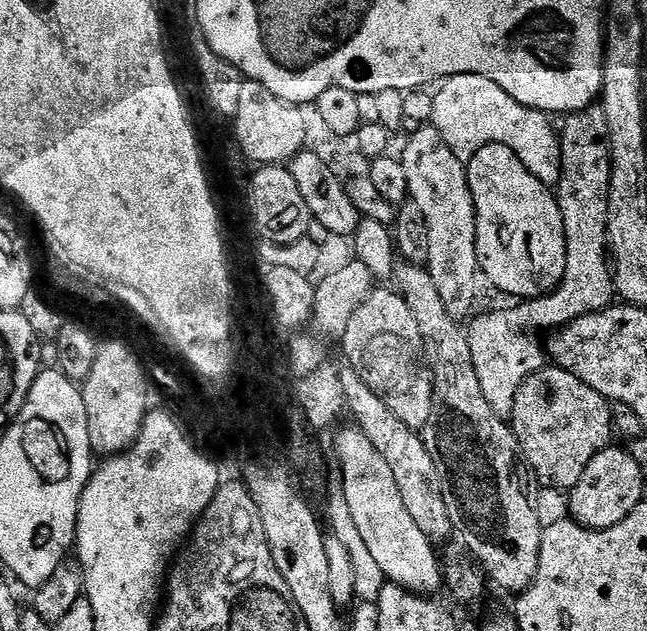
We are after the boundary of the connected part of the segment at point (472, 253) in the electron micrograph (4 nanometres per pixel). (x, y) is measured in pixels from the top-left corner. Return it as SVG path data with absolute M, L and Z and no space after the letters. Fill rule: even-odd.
M431 124L415 129L410 135L410 140L400 153L400 161L406 175L409 199L420 207L426 222L426 267L450 316L462 320L473 311L476 276L478 280L479 273L476 207L470 194L467 167L446 146L441 132Z

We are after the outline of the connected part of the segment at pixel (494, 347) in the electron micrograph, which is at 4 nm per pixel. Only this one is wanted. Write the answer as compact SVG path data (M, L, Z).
M593 106L571 113L565 120L568 121L564 129L561 127L558 132L562 174L554 192L566 237L566 270L562 282L546 296L517 303L517 308L473 315L472 325L466 328L478 386L501 418L511 417L514 398L525 378L545 367L546 352L541 341L540 344L536 341L536 332L563 328L580 316L601 312L614 300L614 272L608 253L612 151L608 148L606 114L603 108Z

